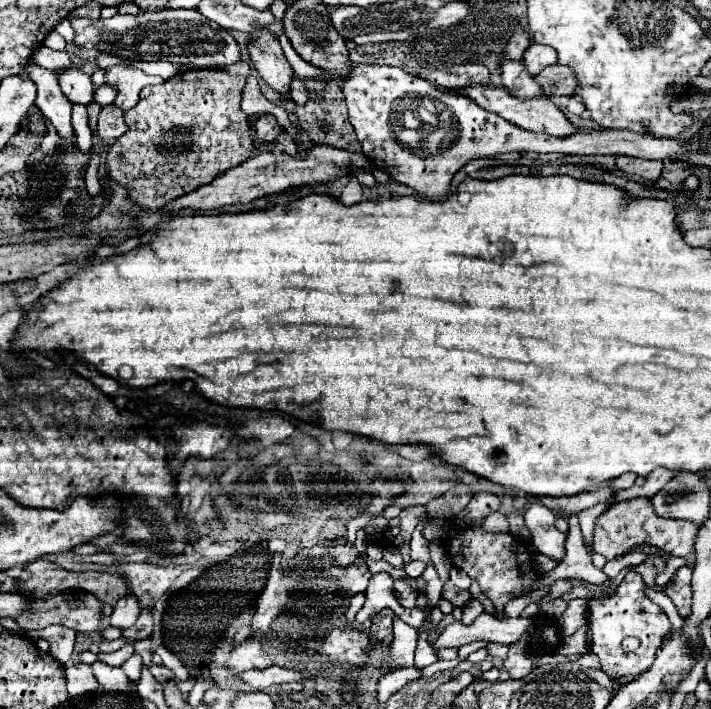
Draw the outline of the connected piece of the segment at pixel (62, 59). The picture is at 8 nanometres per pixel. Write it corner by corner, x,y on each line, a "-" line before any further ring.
39,46
37,54
33,54
31,62
35,66
41,66
41,68
49,68
49,70
55,70
57,66
69,66
69,54
63,50
63,52
55,52
55,50
49,50
47,46

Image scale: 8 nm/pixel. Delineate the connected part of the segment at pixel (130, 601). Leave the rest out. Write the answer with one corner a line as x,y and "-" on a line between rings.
127,594
125,598
121,598
115,608
113,608
113,614
109,618
109,624
115,626
115,628
131,628
135,624
135,620
139,618
141,614
141,608
137,604
137,598
133,598
131,594

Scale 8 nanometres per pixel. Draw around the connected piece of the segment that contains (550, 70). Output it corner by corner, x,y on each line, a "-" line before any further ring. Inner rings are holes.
547,66
541,70
541,74
535,76
535,80
541,84
545,96
573,96
577,88
577,78
569,66

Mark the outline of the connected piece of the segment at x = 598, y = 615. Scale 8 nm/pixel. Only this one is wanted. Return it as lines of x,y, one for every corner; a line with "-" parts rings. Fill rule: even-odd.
629,572
613,596
609,596
605,600
587,602
587,608
589,608
589,618
587,618
589,622
587,624
591,626
589,650
599,656
603,672
611,680
613,678
619,680
621,676
639,676
641,672
649,670
657,648
661,646
665,634
671,630
671,622
669,622
667,614
655,602
651,602
649,596
645,594
645,582
643,582
641,574
-
625,636
639,638
640,646
637,650
629,653
623,651
621,640

